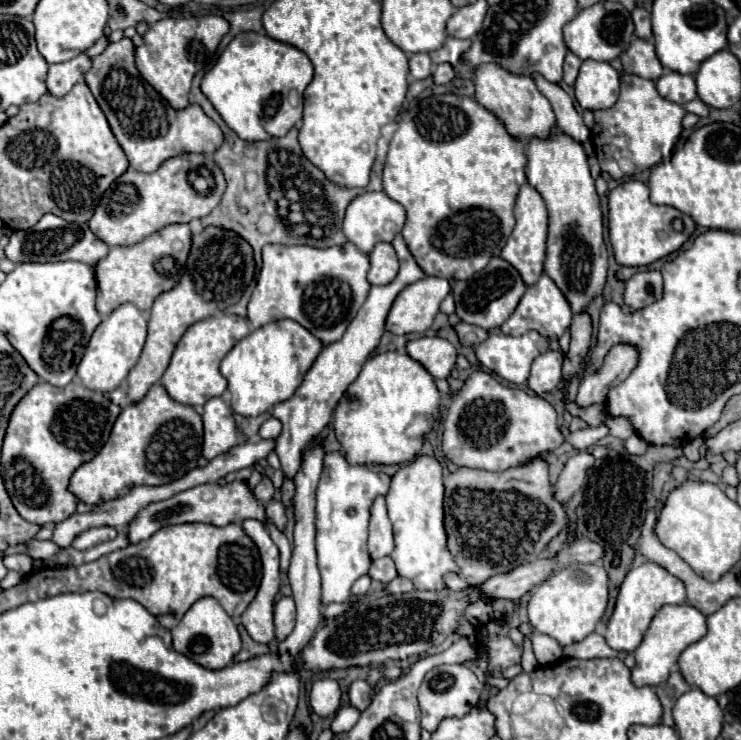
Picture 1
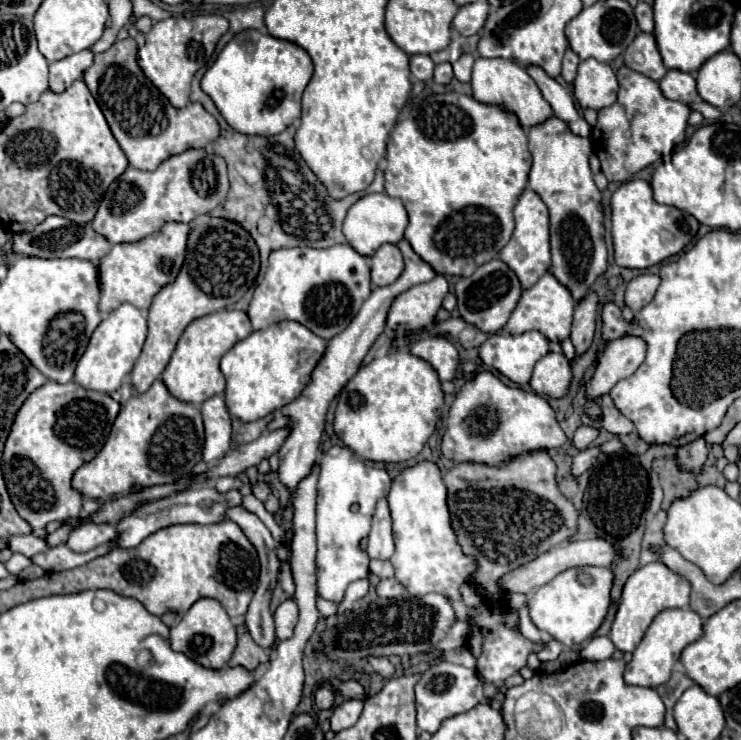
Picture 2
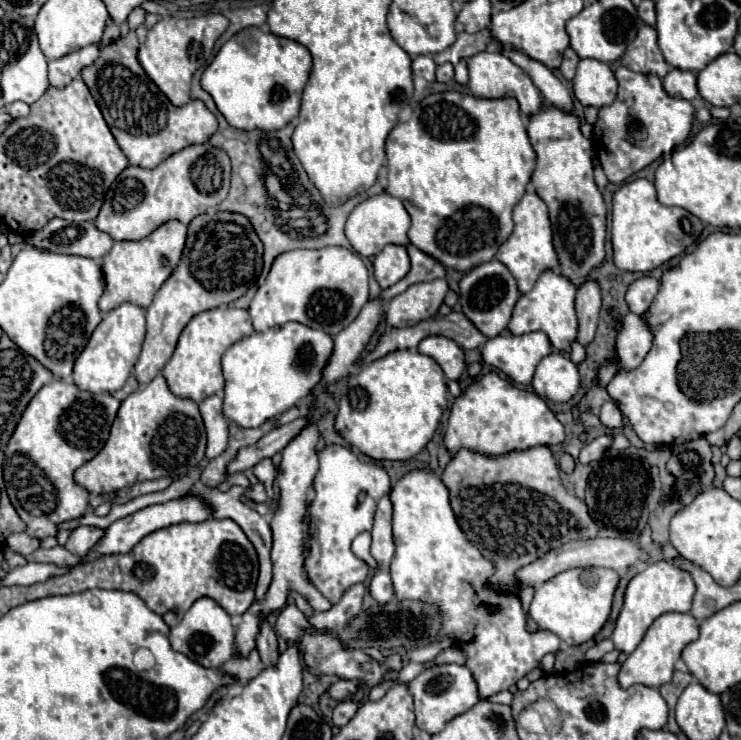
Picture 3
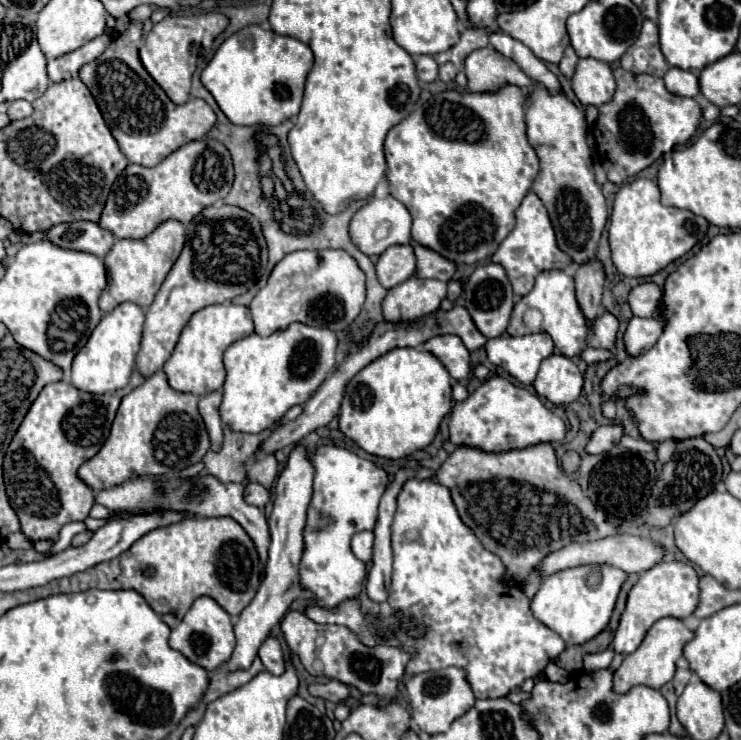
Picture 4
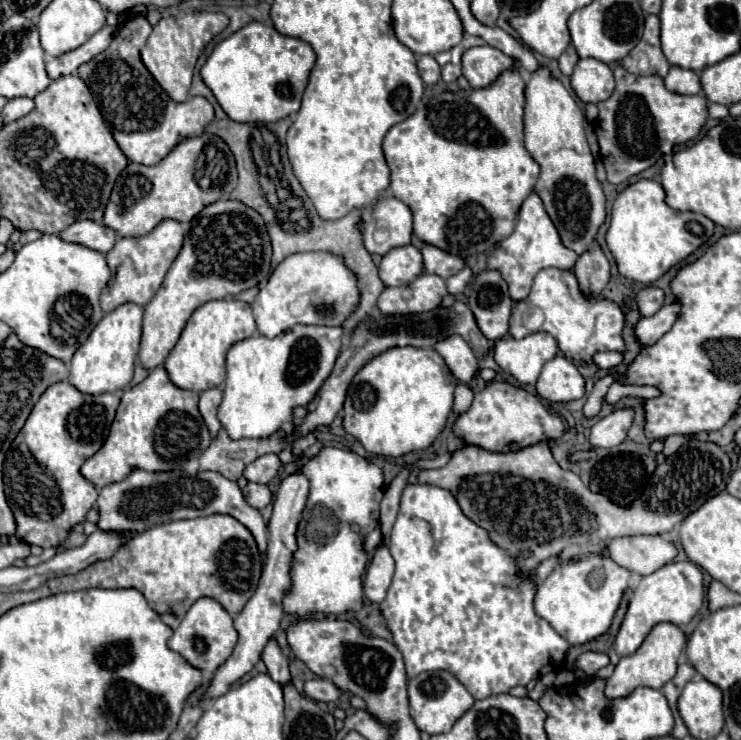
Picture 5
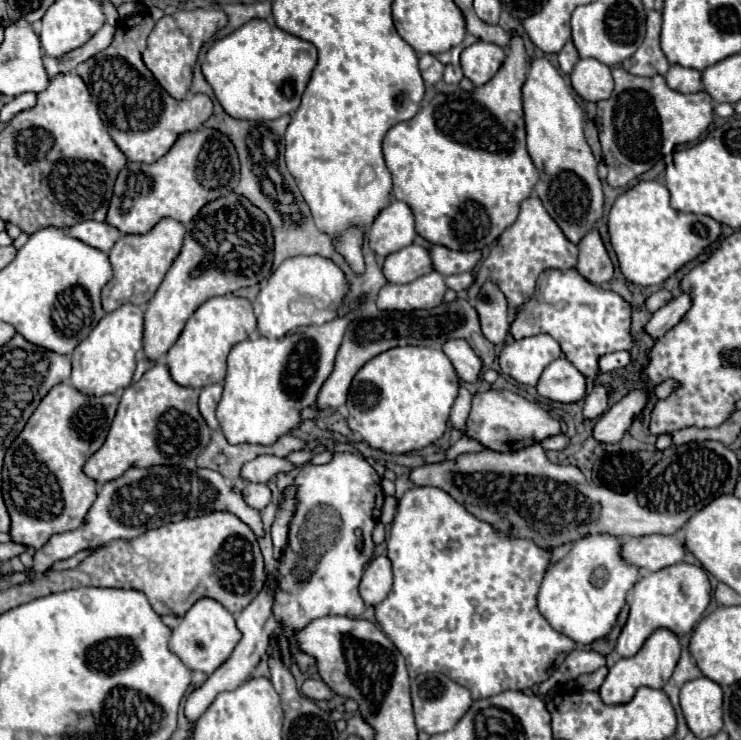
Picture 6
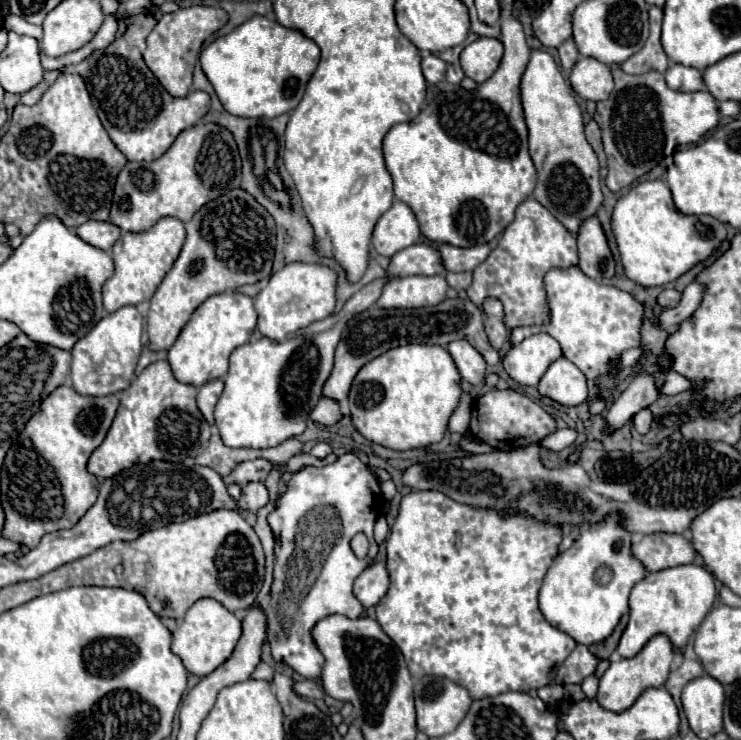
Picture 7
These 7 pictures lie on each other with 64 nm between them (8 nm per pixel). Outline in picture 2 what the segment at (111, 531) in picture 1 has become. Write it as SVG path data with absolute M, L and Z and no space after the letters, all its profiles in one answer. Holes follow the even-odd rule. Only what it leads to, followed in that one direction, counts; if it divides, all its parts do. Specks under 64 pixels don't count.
M82 524L70 532L66 546L72 548L74 552L88 552L110 540L112 540L112 524Z

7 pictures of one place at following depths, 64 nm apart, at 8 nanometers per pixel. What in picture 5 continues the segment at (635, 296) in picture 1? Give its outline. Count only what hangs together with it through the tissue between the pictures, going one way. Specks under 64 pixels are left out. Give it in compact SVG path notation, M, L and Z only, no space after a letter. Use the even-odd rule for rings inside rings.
M646 288L646 290L642 290L640 294L638 294L638 308L640 308L640 314L642 316L652 316L652 314L656 314L662 306L664 306L664 298L666 298L666 294L664 294L664 290L660 290L660 288Z

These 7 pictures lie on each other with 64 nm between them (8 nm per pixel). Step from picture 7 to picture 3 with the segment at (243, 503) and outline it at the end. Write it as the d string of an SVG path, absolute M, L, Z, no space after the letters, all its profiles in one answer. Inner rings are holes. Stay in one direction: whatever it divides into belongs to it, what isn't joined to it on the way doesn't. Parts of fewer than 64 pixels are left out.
M260 482L248 486L246 492L244 492L244 496L246 496L248 500L252 500L252 502L266 502L266 490L264 490L264 486L262 486Z

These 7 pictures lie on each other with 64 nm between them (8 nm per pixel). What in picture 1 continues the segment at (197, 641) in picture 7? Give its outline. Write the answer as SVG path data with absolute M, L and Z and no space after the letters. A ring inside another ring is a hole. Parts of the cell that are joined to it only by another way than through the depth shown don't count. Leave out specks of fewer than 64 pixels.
M200 598L196 600L190 610L184 614L178 626L172 628L172 644L174 650L188 656L196 664L212 670L226 668L232 664L234 656L240 650L240 634L234 626L232 618L224 612L224 608L214 598Z

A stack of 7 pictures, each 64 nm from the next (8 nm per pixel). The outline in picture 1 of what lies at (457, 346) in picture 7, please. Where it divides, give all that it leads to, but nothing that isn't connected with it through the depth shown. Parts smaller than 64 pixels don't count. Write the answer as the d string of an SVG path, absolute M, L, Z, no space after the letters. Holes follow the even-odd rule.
M424 336L418 340L412 340L406 344L408 354L424 364L424 368L434 376L434 378L448 378L454 364L456 364L456 348L438 336Z

